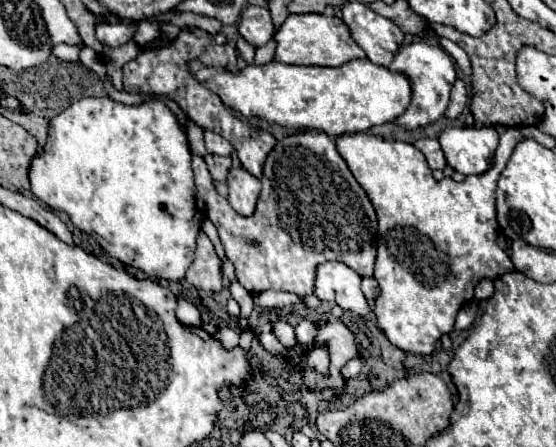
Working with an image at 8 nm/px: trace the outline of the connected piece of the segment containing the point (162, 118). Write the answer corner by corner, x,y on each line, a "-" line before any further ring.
100,97
100,99
80,99
76,103
72,103
68,109
64,109
64,113
56,115
50,121
50,129
48,129
48,141
46,147
42,149
40,155
34,157
32,167
30,167
30,189
34,191
34,195
46,203
48,207
56,209
56,211
66,211
68,217
72,219
72,223
86,231
86,233
94,233
96,241
102,245
102,249
120,259
124,265
142,269
144,273
148,273
150,277
158,277
158,279
166,279
172,283
180,283
186,275
186,269
190,267
190,263
194,261
194,249
196,249
196,237
200,233
202,221
204,221
204,203
200,201
196,187
194,187
194,175
190,169
190,149
188,149
188,139
184,135
184,131
180,129
176,117
172,115
172,111
160,103
160,101
150,101
138,107
128,107
128,105
120,105
114,103
108,97

